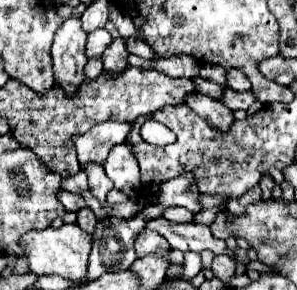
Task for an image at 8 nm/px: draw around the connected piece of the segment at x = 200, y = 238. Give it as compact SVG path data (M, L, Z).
M157 216L147 220L145 226L159 232L171 244L171 248L177 248L181 252L211 250L213 254L225 254L225 242L217 240L205 224L175 224L165 220L163 216Z

